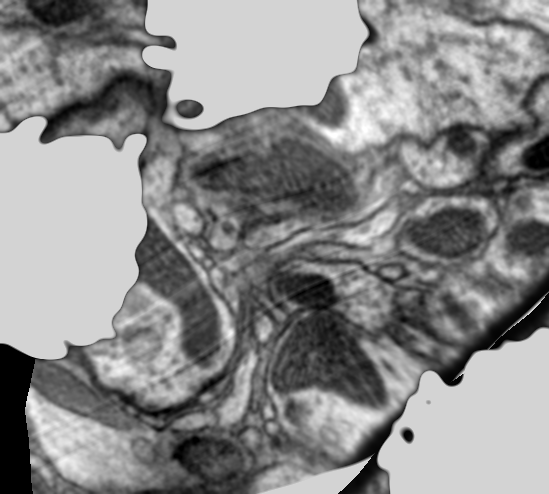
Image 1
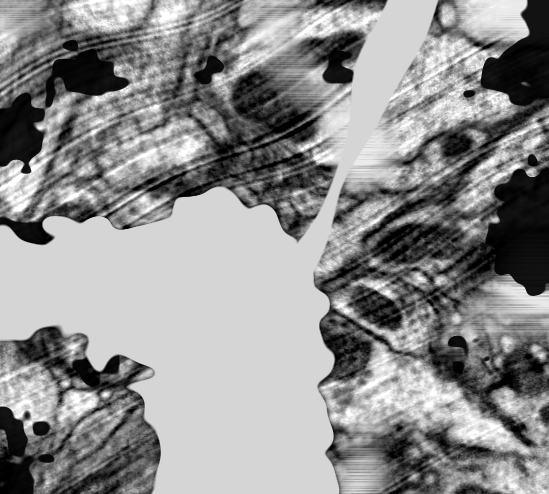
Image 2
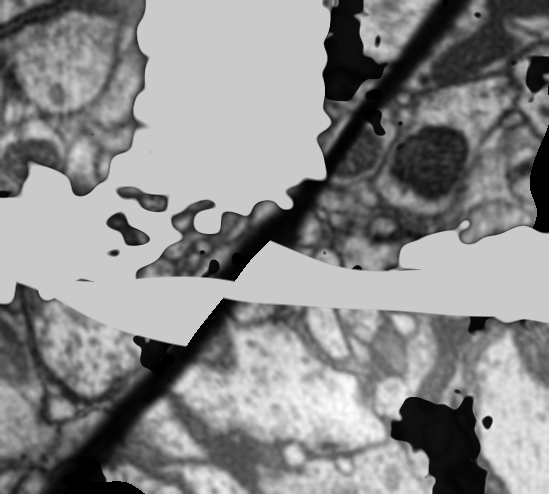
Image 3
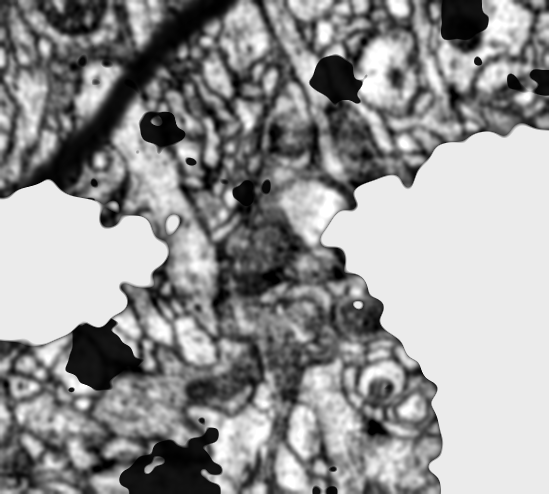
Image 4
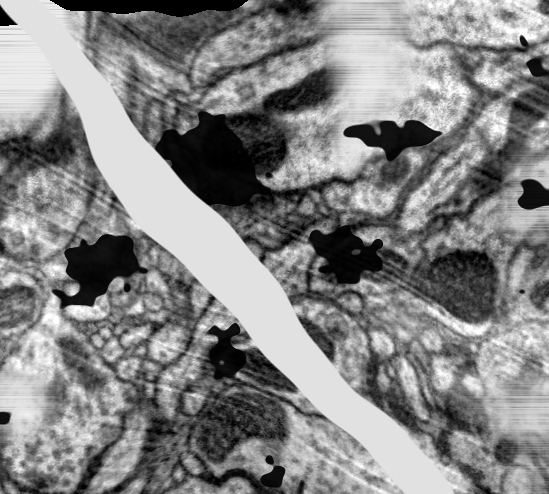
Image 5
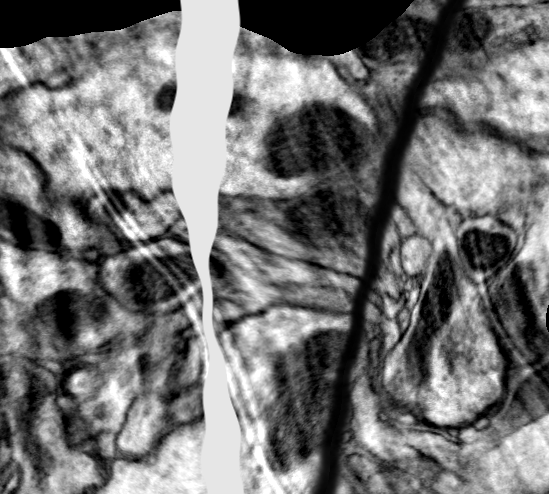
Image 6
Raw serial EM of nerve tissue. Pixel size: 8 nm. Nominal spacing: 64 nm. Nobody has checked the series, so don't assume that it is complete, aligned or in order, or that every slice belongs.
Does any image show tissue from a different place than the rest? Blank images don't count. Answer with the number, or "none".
4

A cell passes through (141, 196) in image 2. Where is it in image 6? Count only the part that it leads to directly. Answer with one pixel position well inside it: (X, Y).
(414, 256)

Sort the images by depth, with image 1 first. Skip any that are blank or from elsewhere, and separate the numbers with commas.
1, 6, 3, 5, 2

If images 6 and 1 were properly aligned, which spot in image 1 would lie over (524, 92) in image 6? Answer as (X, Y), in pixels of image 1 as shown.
(17, 72)

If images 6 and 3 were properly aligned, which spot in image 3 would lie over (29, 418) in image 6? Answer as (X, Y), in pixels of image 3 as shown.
(443, 341)

